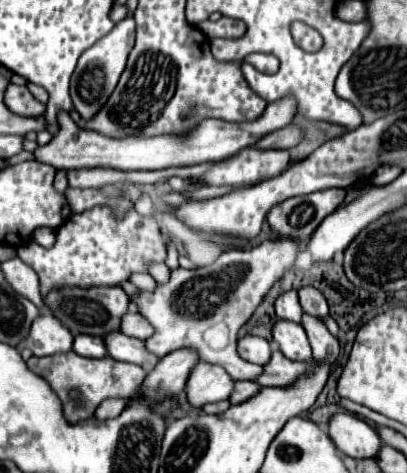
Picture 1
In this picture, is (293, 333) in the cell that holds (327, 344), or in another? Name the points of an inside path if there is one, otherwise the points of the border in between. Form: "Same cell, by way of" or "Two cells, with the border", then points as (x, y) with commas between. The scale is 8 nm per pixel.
Two cells, with the border (301, 323), (301, 325), (304, 327), (304, 330), (306, 331), (306, 334), (308, 335), (308, 340), (310, 341), (310, 346), (313, 352), (313, 360)

